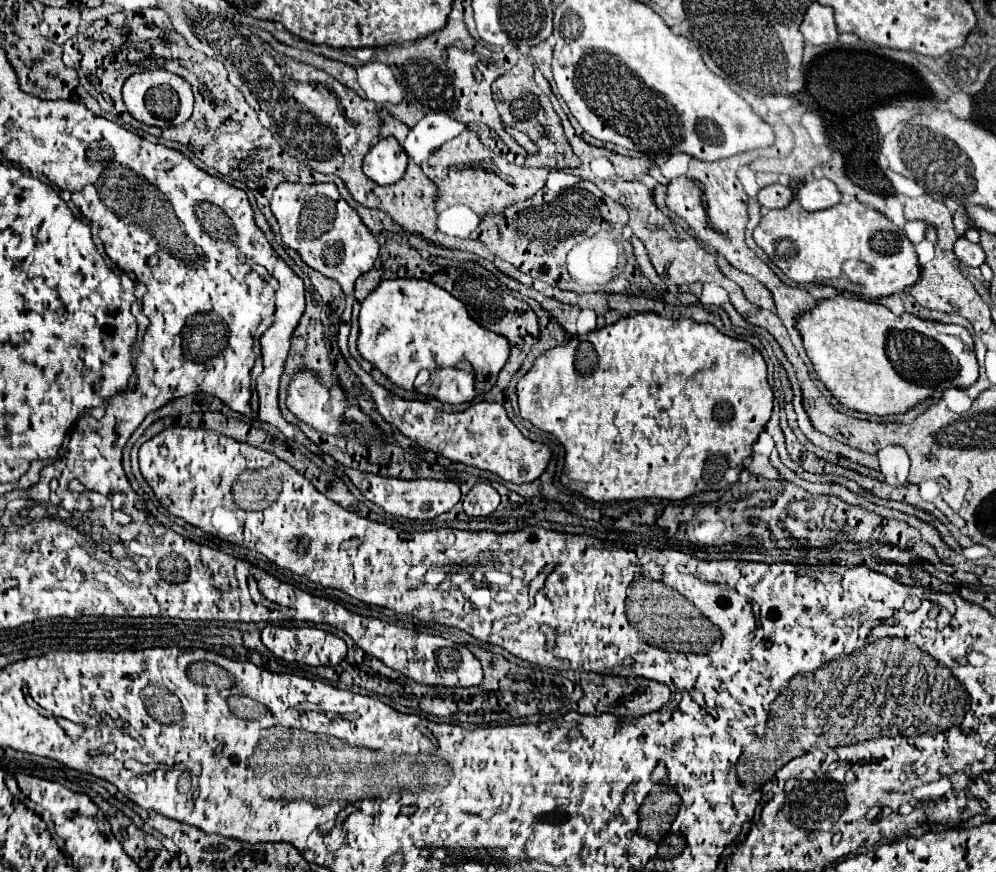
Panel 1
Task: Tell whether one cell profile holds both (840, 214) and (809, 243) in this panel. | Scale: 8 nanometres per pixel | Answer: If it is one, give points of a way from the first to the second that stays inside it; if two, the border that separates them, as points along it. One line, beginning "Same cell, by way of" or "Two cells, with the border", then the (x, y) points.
Same cell, by way of (826, 230)

